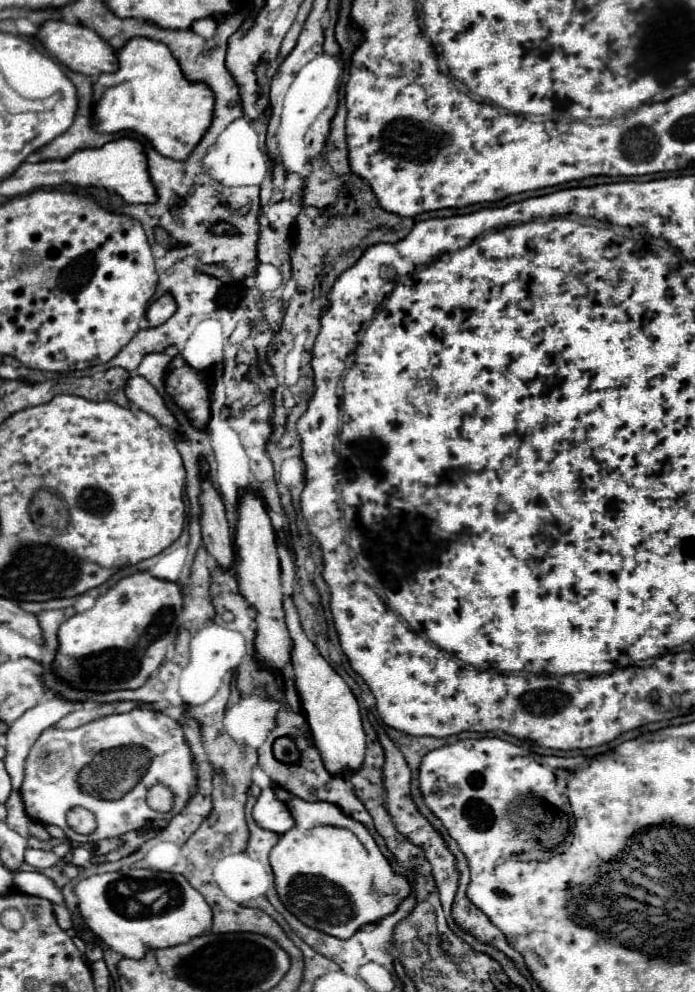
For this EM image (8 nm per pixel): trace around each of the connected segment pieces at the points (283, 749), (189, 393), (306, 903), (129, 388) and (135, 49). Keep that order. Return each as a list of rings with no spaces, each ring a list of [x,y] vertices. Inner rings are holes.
[[[289,737],[277,739],[273,745],[273,753],[283,763],[299,763],[299,749],[297,749],[295,741]]]
[[[175,355],[167,365],[165,391],[199,431],[203,431],[211,419],[211,383],[213,371],[193,369],[181,355]]]
[[[287,797],[287,805],[295,817],[295,825],[279,837],[277,845],[271,849],[269,863],[275,873],[279,899],[299,921],[327,935],[349,939],[355,935],[355,931],[359,931],[359,927],[377,923],[379,919],[395,913],[399,903],[411,895],[411,881],[405,875],[393,871],[389,859],[381,853],[369,829],[343,813],[339,805],[329,801],[311,803],[299,797]]]
[[[135,375],[131,379],[127,379],[125,383],[125,395],[131,403],[135,403],[141,411],[149,413],[151,417],[155,417],[159,423],[175,429],[175,417],[167,411],[161,395],[151,387],[151,383],[147,379],[143,379],[141,375]]]
[[[135,37],[127,41],[123,49],[117,51],[117,57],[119,57],[119,71],[101,75],[93,87],[93,91],[99,93],[95,95],[95,109],[93,109],[95,129],[101,133],[135,131],[143,135],[153,145],[153,149],[163,157],[171,157],[175,161],[187,159],[207,133],[207,127],[211,127],[211,111],[215,109],[213,99],[215,95],[211,95],[211,87],[207,87],[207,83],[191,83],[183,75],[179,63],[175,63],[175,57],[171,55],[169,47],[159,41]]]

